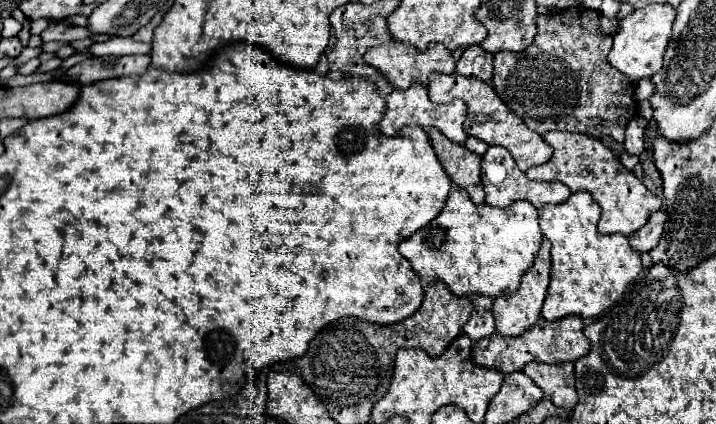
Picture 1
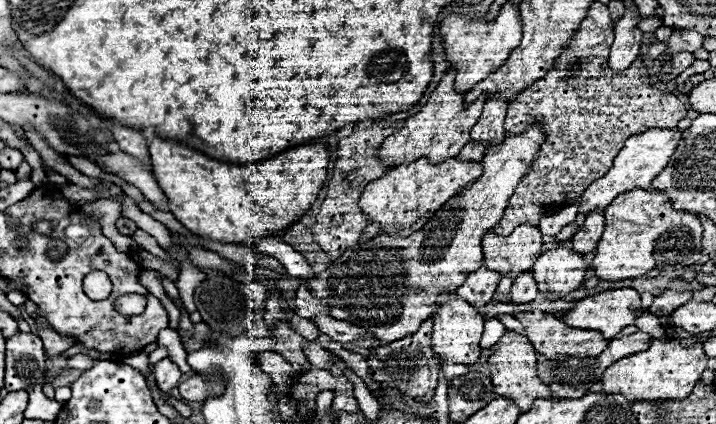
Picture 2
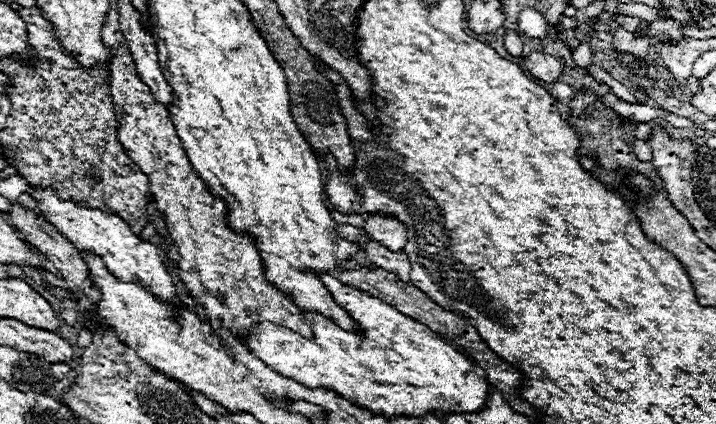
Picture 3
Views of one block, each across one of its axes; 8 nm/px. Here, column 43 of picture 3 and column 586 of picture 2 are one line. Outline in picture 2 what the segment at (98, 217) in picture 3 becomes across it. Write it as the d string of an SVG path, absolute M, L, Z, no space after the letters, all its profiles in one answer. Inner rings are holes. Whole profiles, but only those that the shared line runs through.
M650 128L642 134L630 136L618 156L614 158L612 168L602 178L594 180L584 194L580 196L580 212L590 214L594 210L604 210L620 192L628 192L632 188L650 188L652 180L662 172L664 164L668 164L672 152L676 150L676 144L680 142L682 132L680 130L668 130L668 128Z

